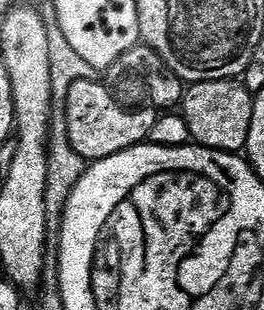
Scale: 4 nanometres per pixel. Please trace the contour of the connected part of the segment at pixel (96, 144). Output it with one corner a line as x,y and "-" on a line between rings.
75,80
67,99
69,142
73,150
81,154
83,160
88,162
104,160
113,154
121,154
121,150
129,150
144,143
149,130
153,130
153,122
157,122
159,115
160,113
150,106
139,106
134,110
124,106
115,99
106,83

